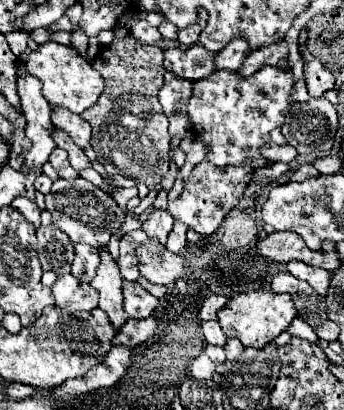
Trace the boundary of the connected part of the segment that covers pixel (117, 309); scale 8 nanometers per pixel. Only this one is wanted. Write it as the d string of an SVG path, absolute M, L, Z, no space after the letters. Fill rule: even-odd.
M100 248L100 258L102 258L102 264L98 266L98 272L90 284L100 294L98 308L106 310L110 324L116 330L120 330L130 320L122 308L122 276L116 262L106 252L106 248Z

